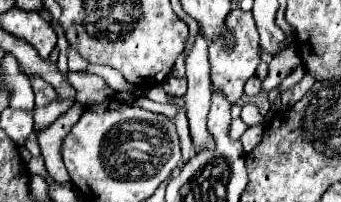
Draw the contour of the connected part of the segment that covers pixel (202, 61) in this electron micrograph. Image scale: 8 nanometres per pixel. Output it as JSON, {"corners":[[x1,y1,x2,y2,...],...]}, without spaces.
{"corners":[[196,36,194,44,184,52,188,92,182,96,186,102,186,114,190,120,190,134,196,150,212,148,212,136,206,130,206,116,210,108,212,84,210,84,210,64,208,64,208,42,204,36]]}

